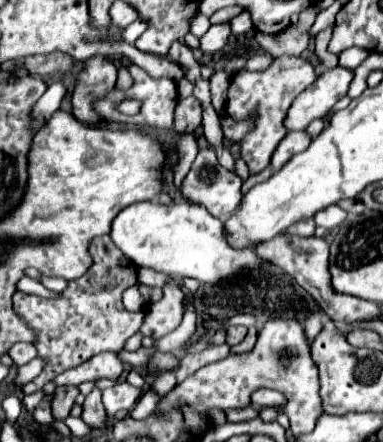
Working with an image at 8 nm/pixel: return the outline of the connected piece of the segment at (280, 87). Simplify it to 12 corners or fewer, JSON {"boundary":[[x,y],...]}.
{"boundary":[[276,58],[232,78],[226,114],[256,128],[240,142],[250,174],[270,166],[312,64]]}

